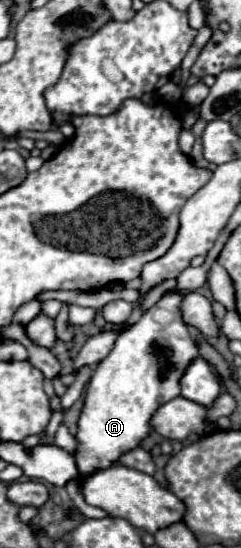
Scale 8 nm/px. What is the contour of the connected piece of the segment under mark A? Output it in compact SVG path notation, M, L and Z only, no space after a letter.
M163 295L137 323L121 331L109 355L97 363L79 417L77 467L83 475L105 469L151 433L149 419L159 405L179 395L179 379L187 365L199 357L197 345L181 317L181 295Z

